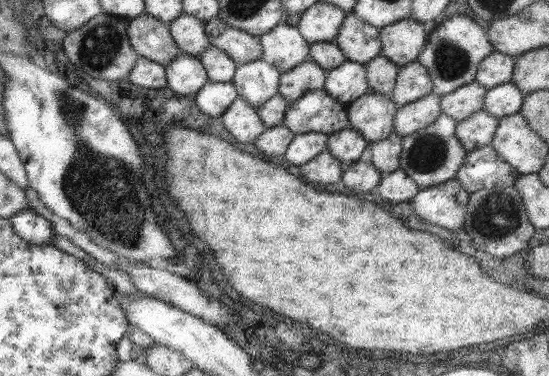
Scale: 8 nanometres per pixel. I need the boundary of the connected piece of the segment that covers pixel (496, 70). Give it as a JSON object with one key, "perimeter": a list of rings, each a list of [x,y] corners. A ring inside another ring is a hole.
{"perimeter":[[[493,50],[478,65],[475,82],[485,89],[511,80],[514,58]]]}

